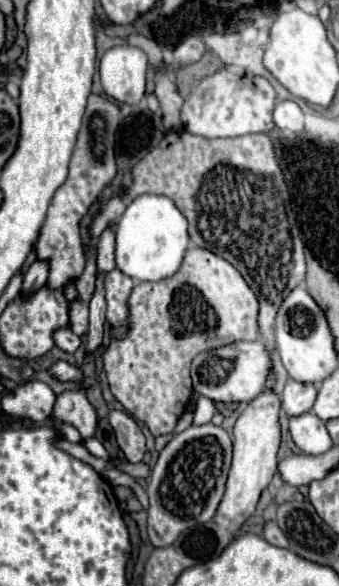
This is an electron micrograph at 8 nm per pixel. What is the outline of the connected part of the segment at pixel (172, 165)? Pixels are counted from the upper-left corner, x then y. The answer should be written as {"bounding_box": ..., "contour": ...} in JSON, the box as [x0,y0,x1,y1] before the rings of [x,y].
{"bounding_box":[75,131,305,355],"contour":[[[167,131],[161,143],[149,151],[133,169],[133,183],[127,185],[125,189],[117,191],[107,205],[103,207],[101,215],[95,217],[91,225],[91,241],[85,245],[85,259],[87,267],[83,275],[75,281],[75,289],[81,297],[81,301],[89,303],[93,293],[95,293],[95,279],[97,279],[97,237],[105,231],[105,225],[109,221],[121,219],[121,213],[139,195],[145,193],[157,193],[157,195],[167,195],[171,197],[181,213],[189,221],[189,235],[191,241],[197,247],[209,249],[215,255],[223,257],[229,261],[247,281],[247,285],[253,289],[253,293],[259,299],[259,335],[261,341],[267,349],[269,355],[275,351],[275,335],[273,335],[273,325],[275,325],[275,315],[277,309],[281,307],[281,301],[299,285],[305,281],[305,245],[301,241],[301,229],[295,221],[293,209],[291,209],[291,199],[289,191],[281,173],[281,167],[275,157],[275,147],[269,135],[245,135],[245,137],[233,137],[233,139],[207,139],[207,137],[197,137],[185,131]]]}

